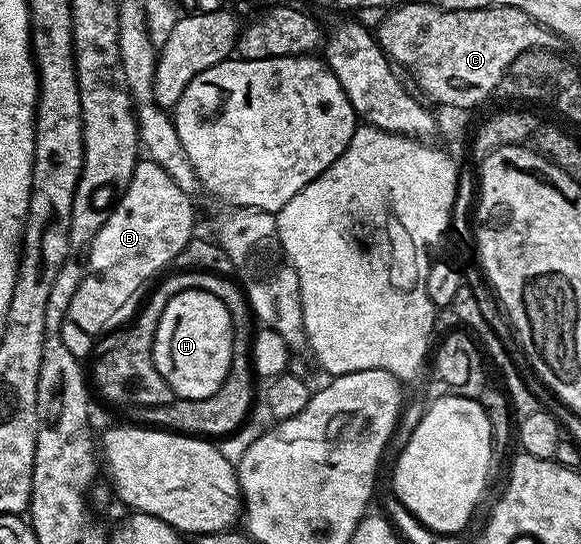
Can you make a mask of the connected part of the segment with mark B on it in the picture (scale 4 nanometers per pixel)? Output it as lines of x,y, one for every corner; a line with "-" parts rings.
150,160
136,162
135,171
129,180
129,188
125,188
125,192
111,210
109,220
105,220
101,232
97,232
97,236
89,248
81,288
77,288
77,292
73,292
73,300
67,309
68,319
73,324
78,324
84,332
96,336
102,335
102,330
114,320
115,313
158,270
166,271
174,263
177,252
181,252
181,248
185,248
185,244
189,244
189,240
196,233
195,210
191,207
191,201
193,201
192,195
177,188
177,184
173,184
173,176
169,176
169,172
165,172
165,168
161,168

